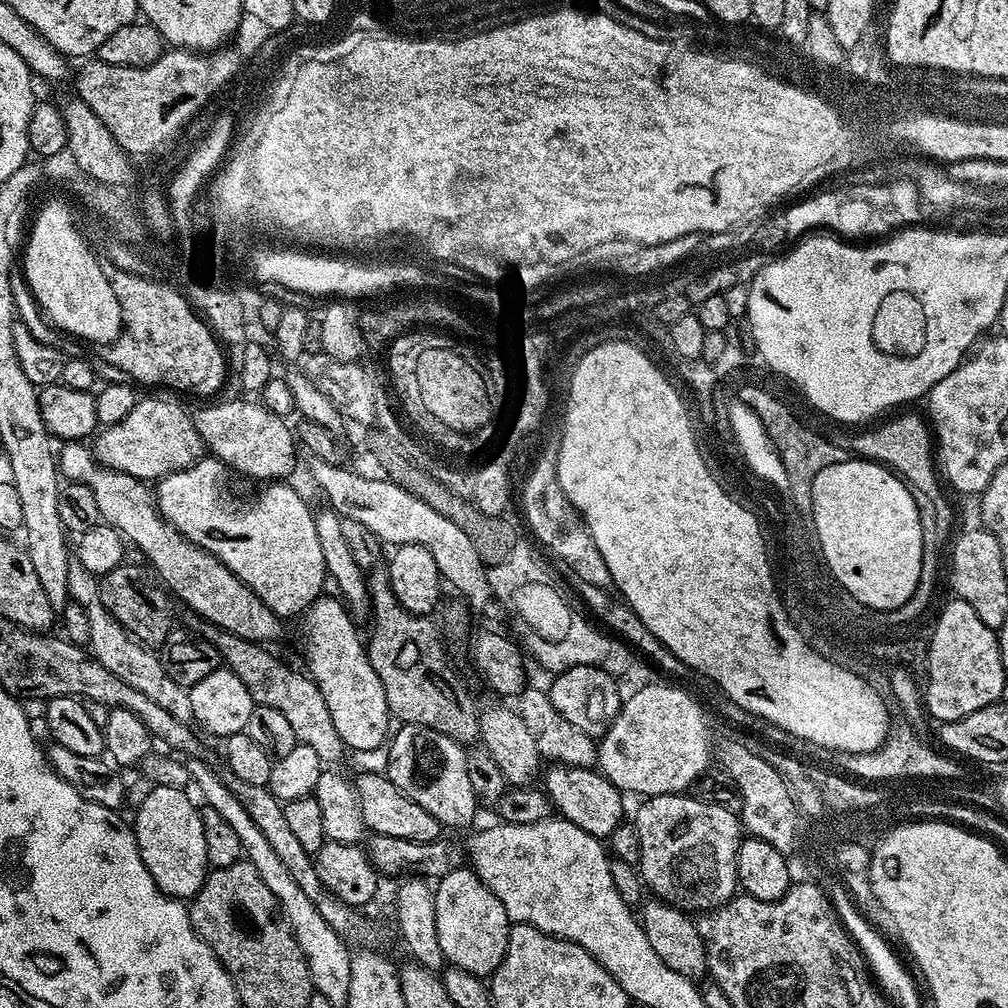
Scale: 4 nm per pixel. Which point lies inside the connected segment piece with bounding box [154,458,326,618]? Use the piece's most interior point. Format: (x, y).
(272, 545)

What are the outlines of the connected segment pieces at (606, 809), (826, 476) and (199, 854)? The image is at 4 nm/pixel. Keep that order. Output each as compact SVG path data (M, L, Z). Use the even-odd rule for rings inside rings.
M557 763L549 768L549 772L547 769L543 773L542 781L544 780L544 784L542 784L542 788L551 801L551 807L563 819L569 820L570 823L582 830L586 830L586 834L597 838L605 838L604 836L611 837L625 819L625 797L620 789L615 788L604 777L604 773L595 767L575 768Z
M850 459L838 462L834 466L826 466L821 470L818 478L814 478L812 487L812 510L810 515L815 518L820 528L822 548L828 552L830 564L837 568L842 574L844 582L853 588L853 592L860 595L860 601L874 610L894 611L907 602L914 594L915 588L919 586L920 571L923 560L923 530L916 528L916 512L908 512L908 496L900 496L900 488L892 488L892 480L876 480L872 472L860 470L858 464L853 464Z
M156 786L152 790L136 812L134 831L138 854L146 870L150 870L150 878L154 878L160 891L184 902L195 896L210 871L200 809L195 803L192 805L191 798L187 796L188 792L183 788Z

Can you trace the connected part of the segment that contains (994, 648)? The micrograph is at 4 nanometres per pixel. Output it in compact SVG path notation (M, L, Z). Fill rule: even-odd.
M952 598L939 609L944 615L936 634L935 648L926 660L928 666L928 693L922 696L923 707L936 722L961 720L983 708L989 708L1001 699L1006 670L1000 657L997 633L974 614L968 603Z

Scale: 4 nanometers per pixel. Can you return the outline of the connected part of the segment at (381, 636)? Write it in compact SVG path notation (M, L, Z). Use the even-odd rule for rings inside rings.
M376 592L376 601L370 604L372 611L372 633L366 636L366 651L370 666L374 666L374 674L378 674L378 678L382 682L382 690L386 690L386 702L388 703L388 711L393 717L397 716L400 724L417 724L418 726L426 726L430 730L436 730L438 734L446 734L446 738L456 740L463 746L472 746L479 741L480 738L480 717L477 709L472 709L472 704L466 697L460 696L458 689L452 685L452 676L448 673L448 664L444 661L444 652L440 649L440 644L436 641L436 628L428 621L429 617L424 614L408 612L400 606L400 603L394 598L392 592Z

